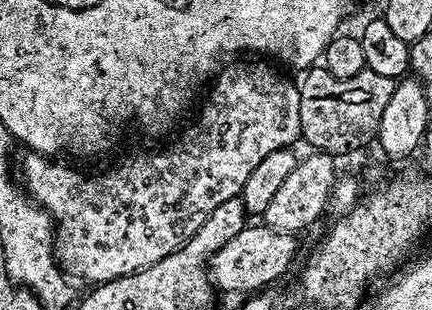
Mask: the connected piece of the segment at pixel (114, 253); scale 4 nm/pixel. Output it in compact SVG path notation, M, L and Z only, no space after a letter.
M234 60L223 65L212 82L215 94L203 104L198 119L183 132L179 142L151 154L126 158L103 174L89 178L58 162L62 160L51 160L45 154L23 153L21 185L50 215L56 227L54 252L63 271L89 284L101 284L135 274L164 260L164 256L172 256L172 252L200 232L204 220L208 220L224 200L241 195L248 176L252 176L252 168L256 168L264 156L293 147L293 142L302 138L299 87L273 68L266 60Z

